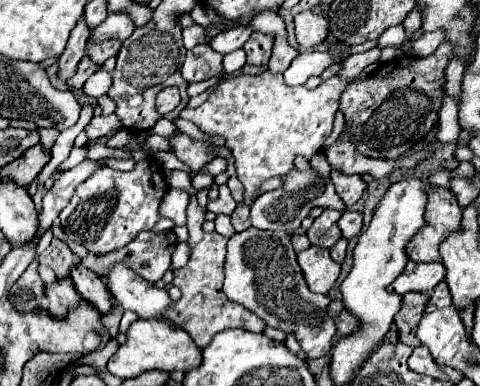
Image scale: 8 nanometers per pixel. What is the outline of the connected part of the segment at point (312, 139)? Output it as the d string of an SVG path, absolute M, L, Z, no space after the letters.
M265 70L257 76L235 76L217 84L205 104L195 110L185 108L185 112L180 112L180 118L195 122L207 134L217 134L227 140L227 148L235 158L237 178L245 188L245 204L249 206L261 182L289 172L297 154L311 158L321 150L333 130L339 96L345 88L347 82L339 78L325 80L315 90L287 86L281 74Z

